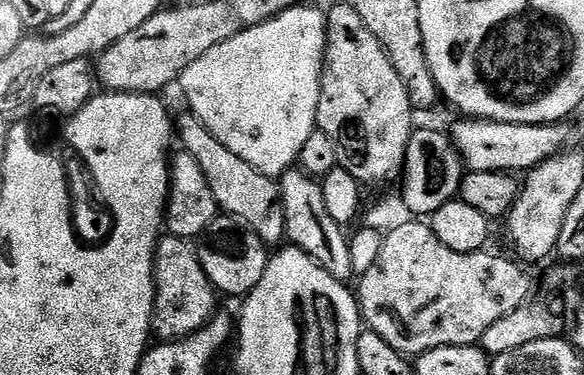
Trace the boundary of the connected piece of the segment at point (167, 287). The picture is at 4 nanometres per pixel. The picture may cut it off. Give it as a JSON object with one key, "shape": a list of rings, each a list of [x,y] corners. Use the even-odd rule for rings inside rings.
{"shape":[[[168,234],[162,235],[153,255],[153,283],[157,297],[153,300],[151,332],[158,341],[184,340],[186,336],[195,334],[209,323],[218,311],[219,293],[207,278],[197,257],[196,247],[188,240]]]}

